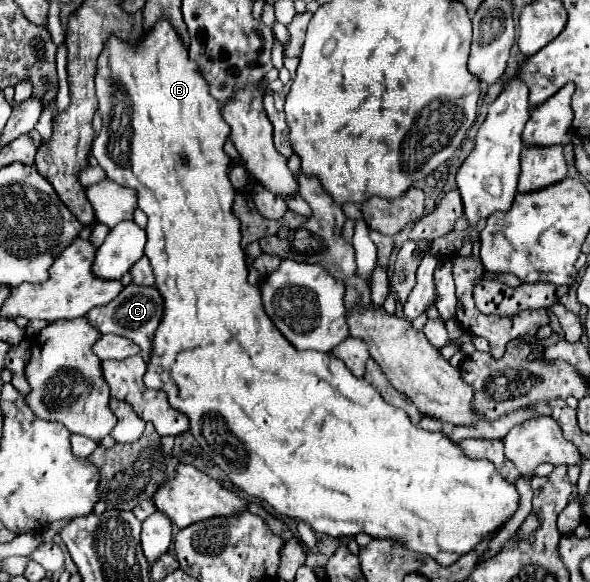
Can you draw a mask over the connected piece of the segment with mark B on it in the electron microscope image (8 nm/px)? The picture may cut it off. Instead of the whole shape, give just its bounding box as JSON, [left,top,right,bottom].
[92,20,518,566]

